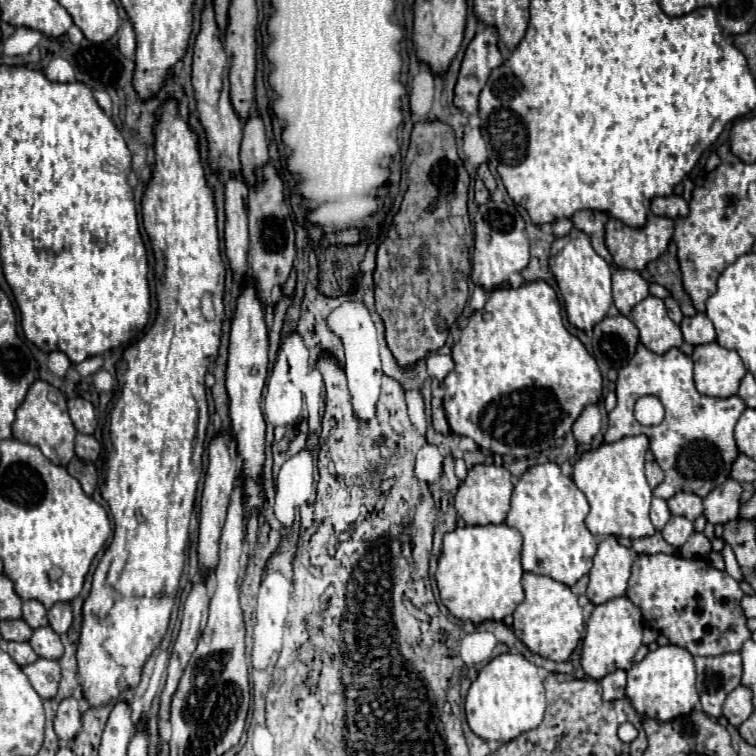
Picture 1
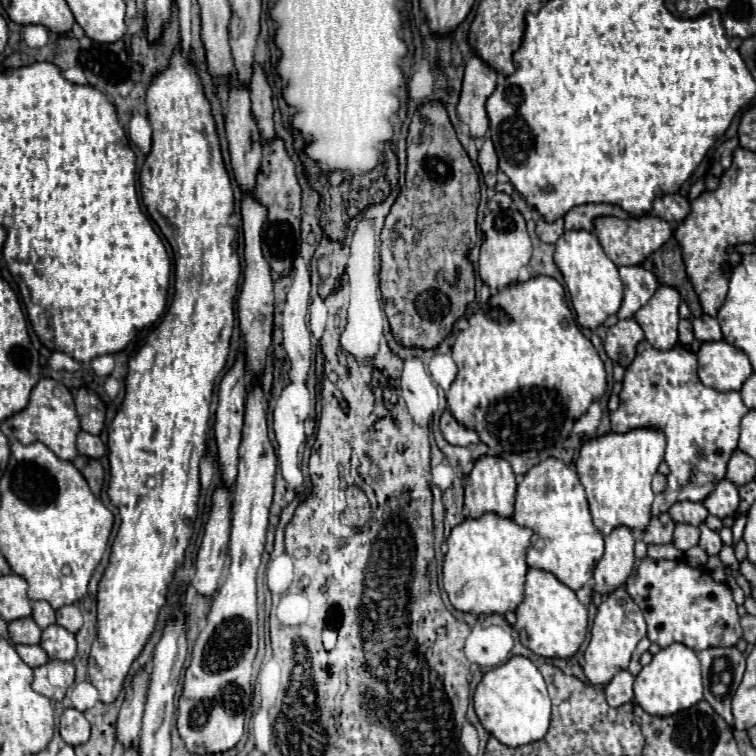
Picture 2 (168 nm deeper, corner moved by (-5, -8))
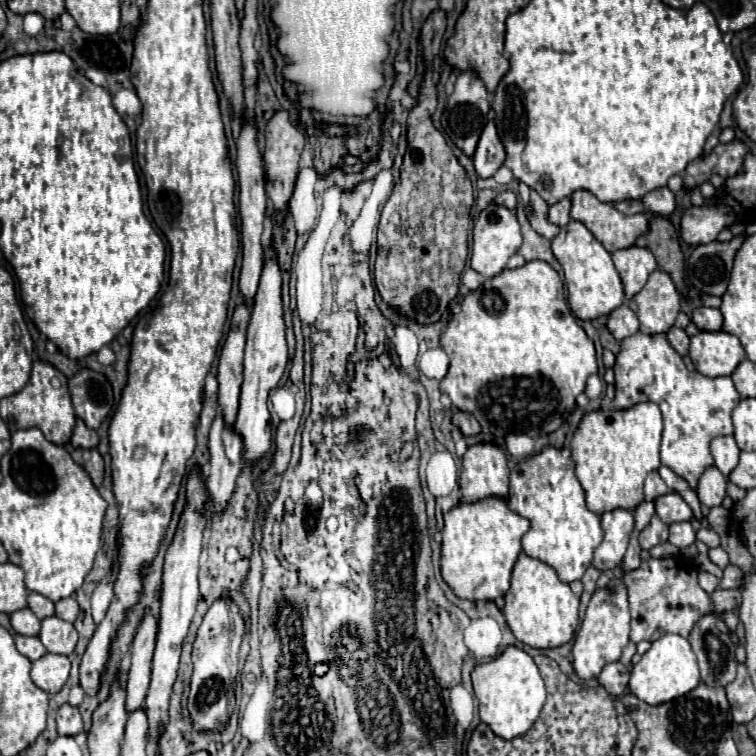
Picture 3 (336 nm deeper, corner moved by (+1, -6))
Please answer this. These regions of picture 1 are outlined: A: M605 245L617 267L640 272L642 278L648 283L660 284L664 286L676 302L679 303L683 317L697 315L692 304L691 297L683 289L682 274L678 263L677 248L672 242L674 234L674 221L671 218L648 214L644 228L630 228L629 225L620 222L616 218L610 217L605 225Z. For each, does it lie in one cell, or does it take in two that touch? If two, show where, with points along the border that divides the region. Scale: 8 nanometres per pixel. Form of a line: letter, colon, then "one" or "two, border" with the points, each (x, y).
A: two, border (671, 240), (665, 250), (641, 272)

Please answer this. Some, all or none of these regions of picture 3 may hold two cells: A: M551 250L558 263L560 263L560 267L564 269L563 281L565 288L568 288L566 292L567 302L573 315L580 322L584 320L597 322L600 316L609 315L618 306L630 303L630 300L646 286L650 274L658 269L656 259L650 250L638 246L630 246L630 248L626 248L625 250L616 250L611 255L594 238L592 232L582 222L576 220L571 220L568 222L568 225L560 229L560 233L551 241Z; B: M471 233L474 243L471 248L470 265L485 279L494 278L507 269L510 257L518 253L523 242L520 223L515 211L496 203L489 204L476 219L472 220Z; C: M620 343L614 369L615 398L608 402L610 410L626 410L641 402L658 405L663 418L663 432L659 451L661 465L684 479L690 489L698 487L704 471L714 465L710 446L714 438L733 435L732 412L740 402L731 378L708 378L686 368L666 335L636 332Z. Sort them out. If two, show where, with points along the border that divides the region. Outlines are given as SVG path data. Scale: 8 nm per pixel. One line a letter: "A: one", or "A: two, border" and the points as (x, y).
A: two, border (612, 255), (613, 265), (621, 280), (625, 302)
B: one
C: one

